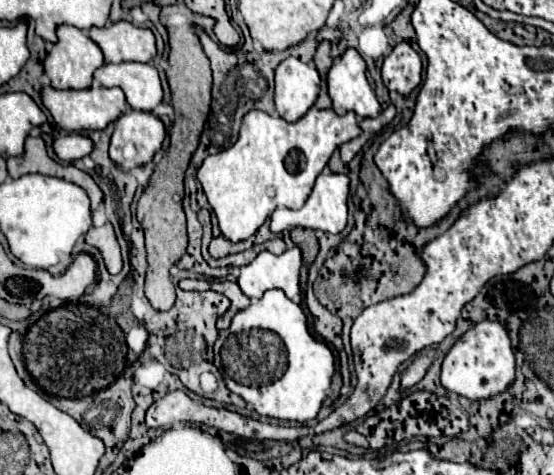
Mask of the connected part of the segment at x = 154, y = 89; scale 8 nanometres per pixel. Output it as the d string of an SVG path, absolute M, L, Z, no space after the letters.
M105 62L95 70L95 82L113 88L119 86L131 108L153 110L163 100L163 88L157 70L151 64L141 62Z

